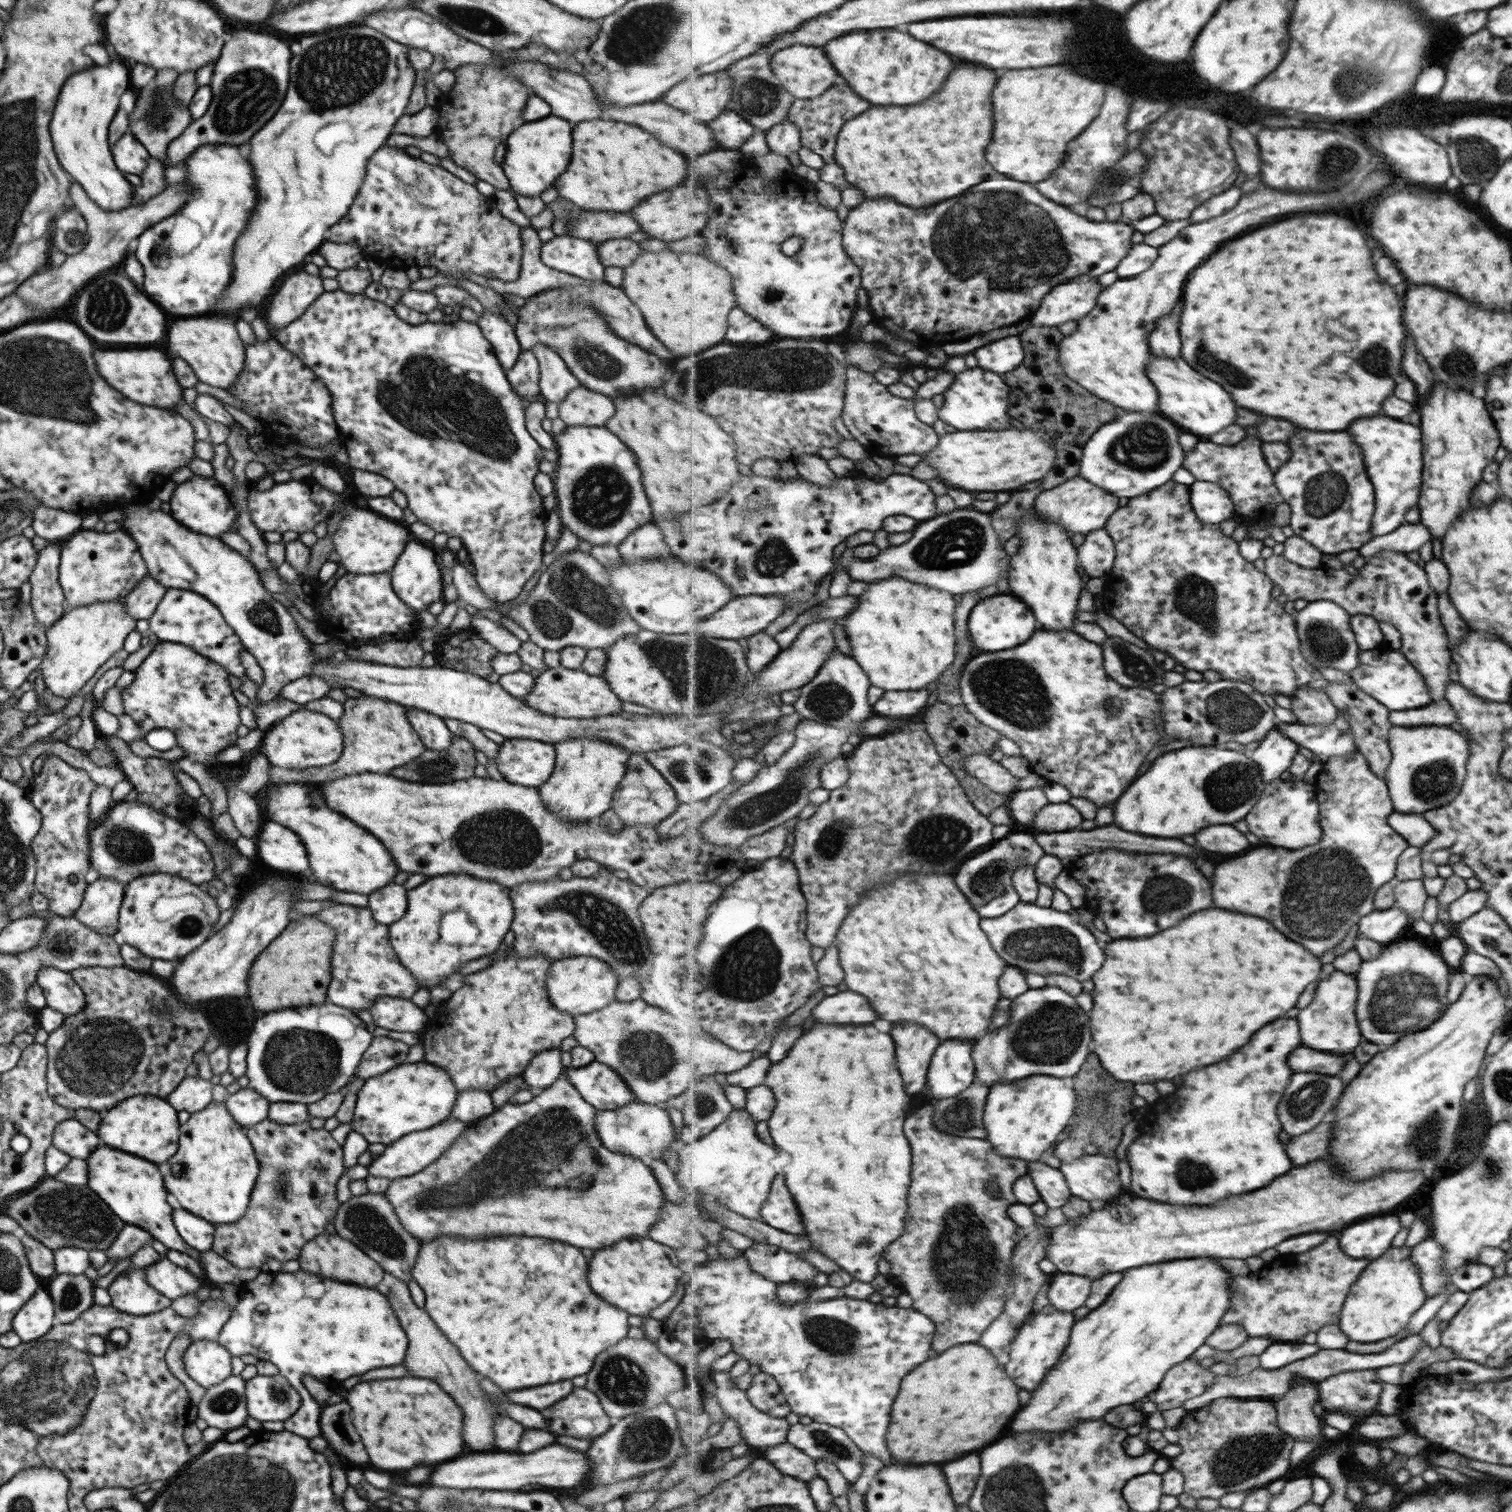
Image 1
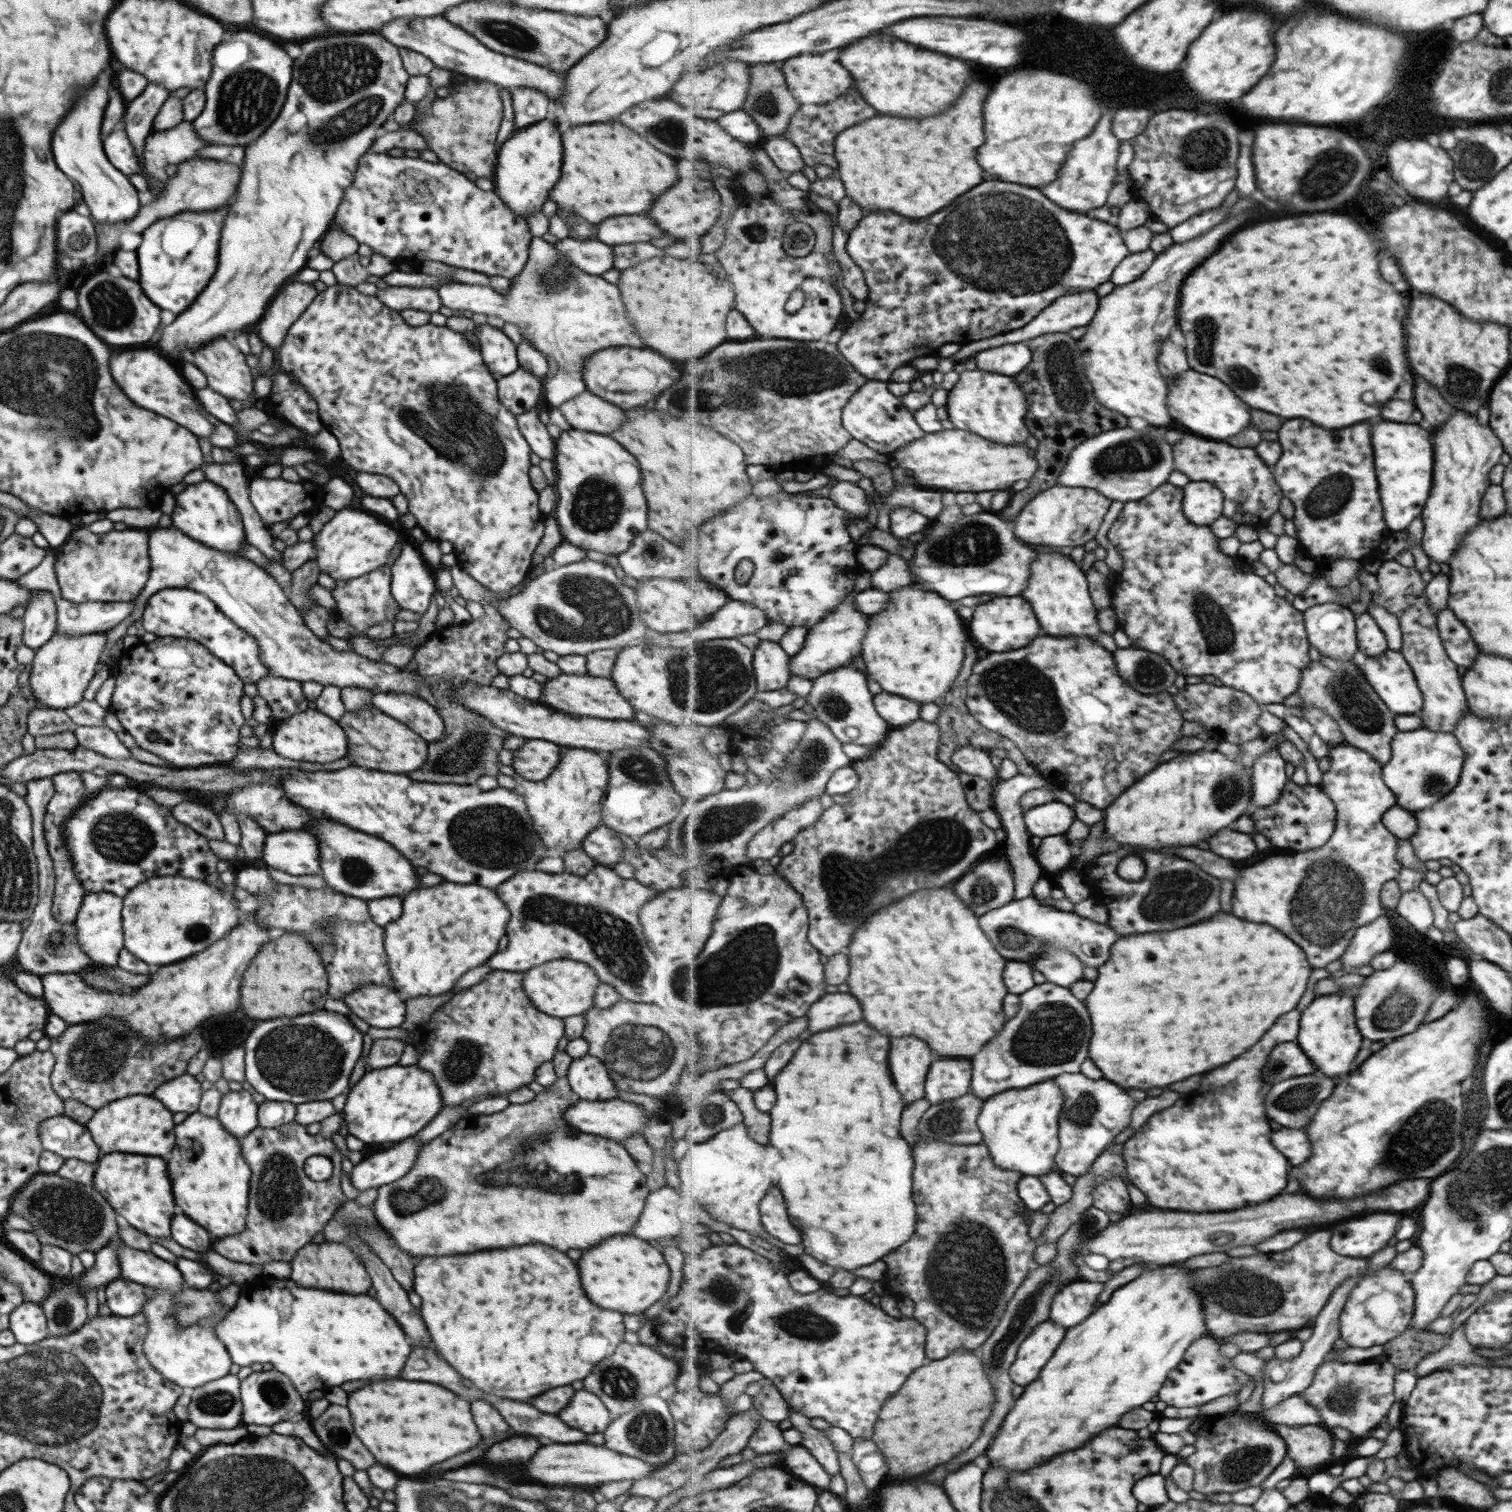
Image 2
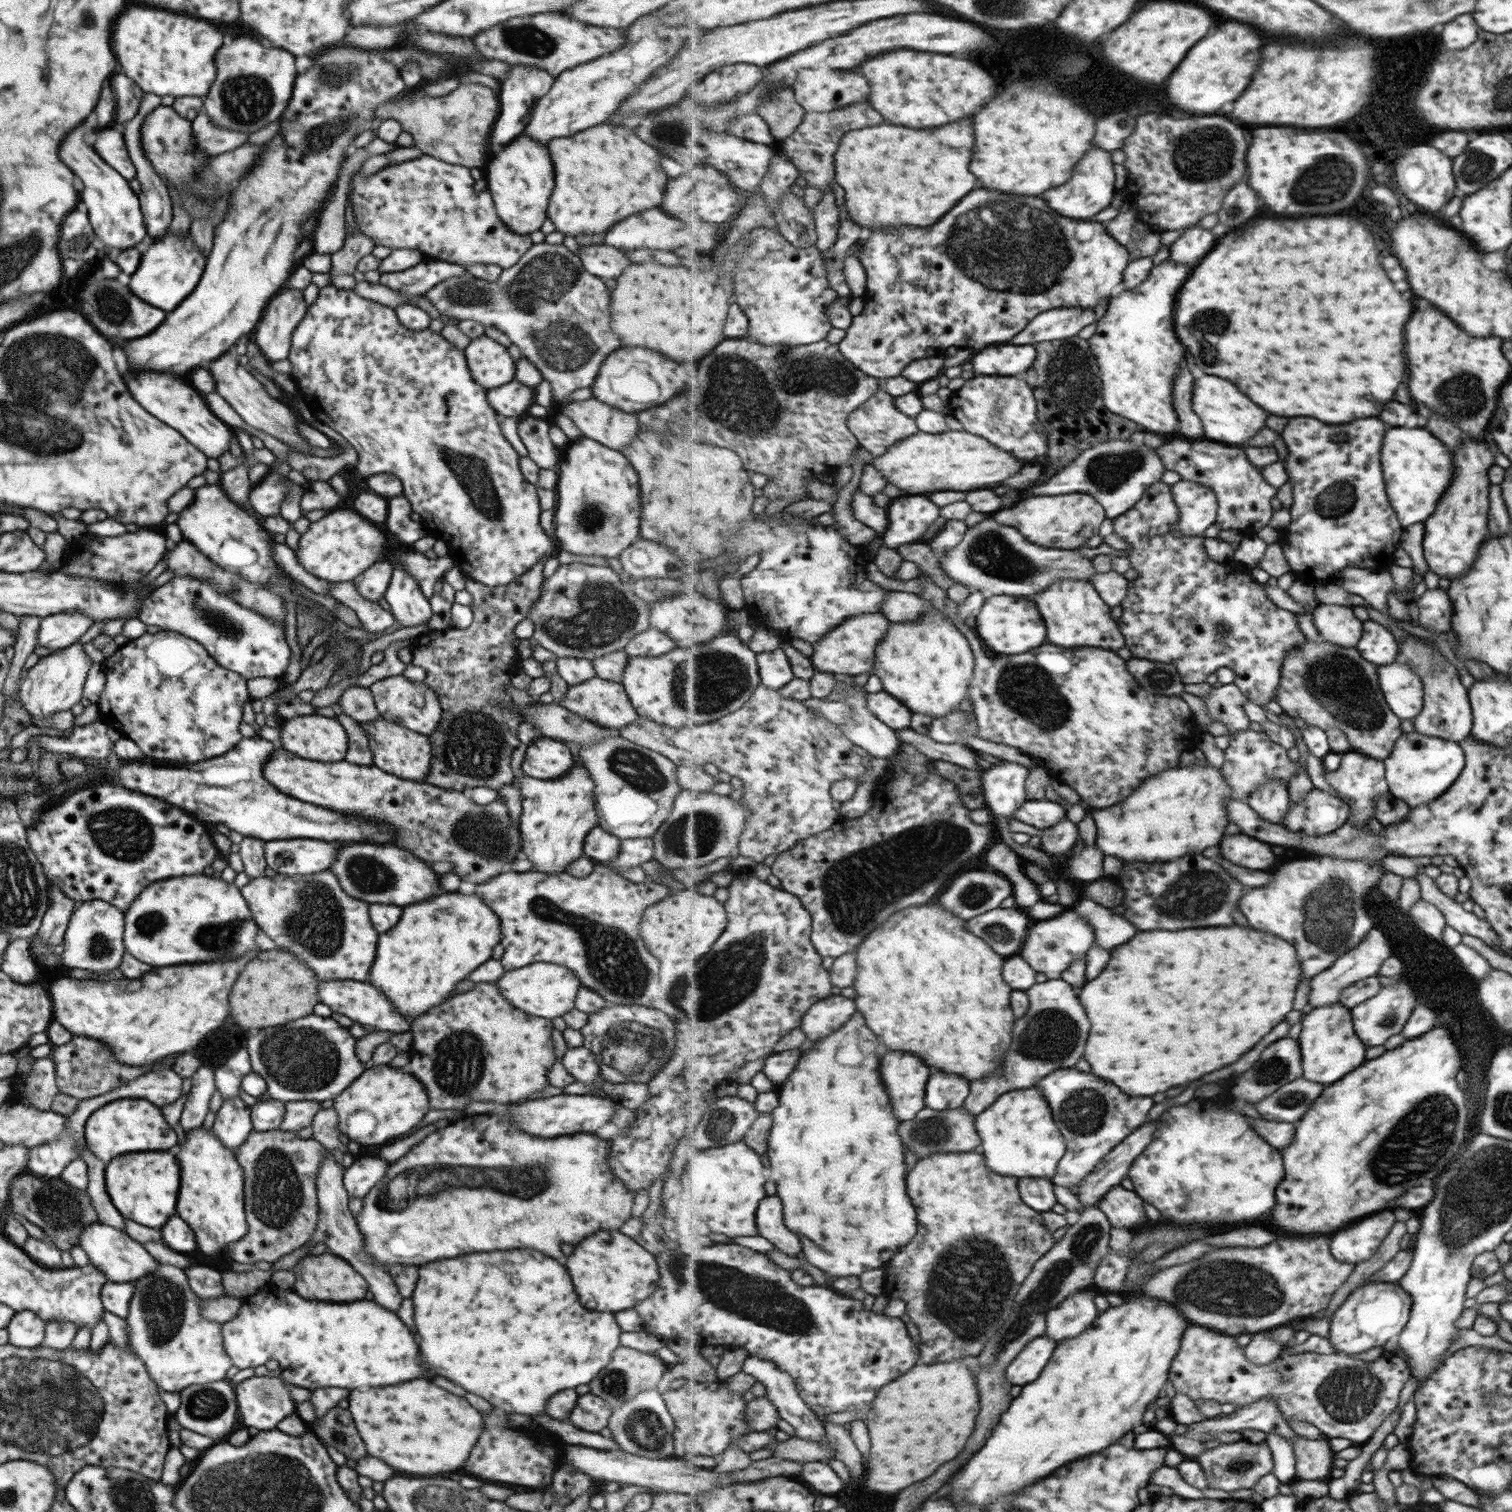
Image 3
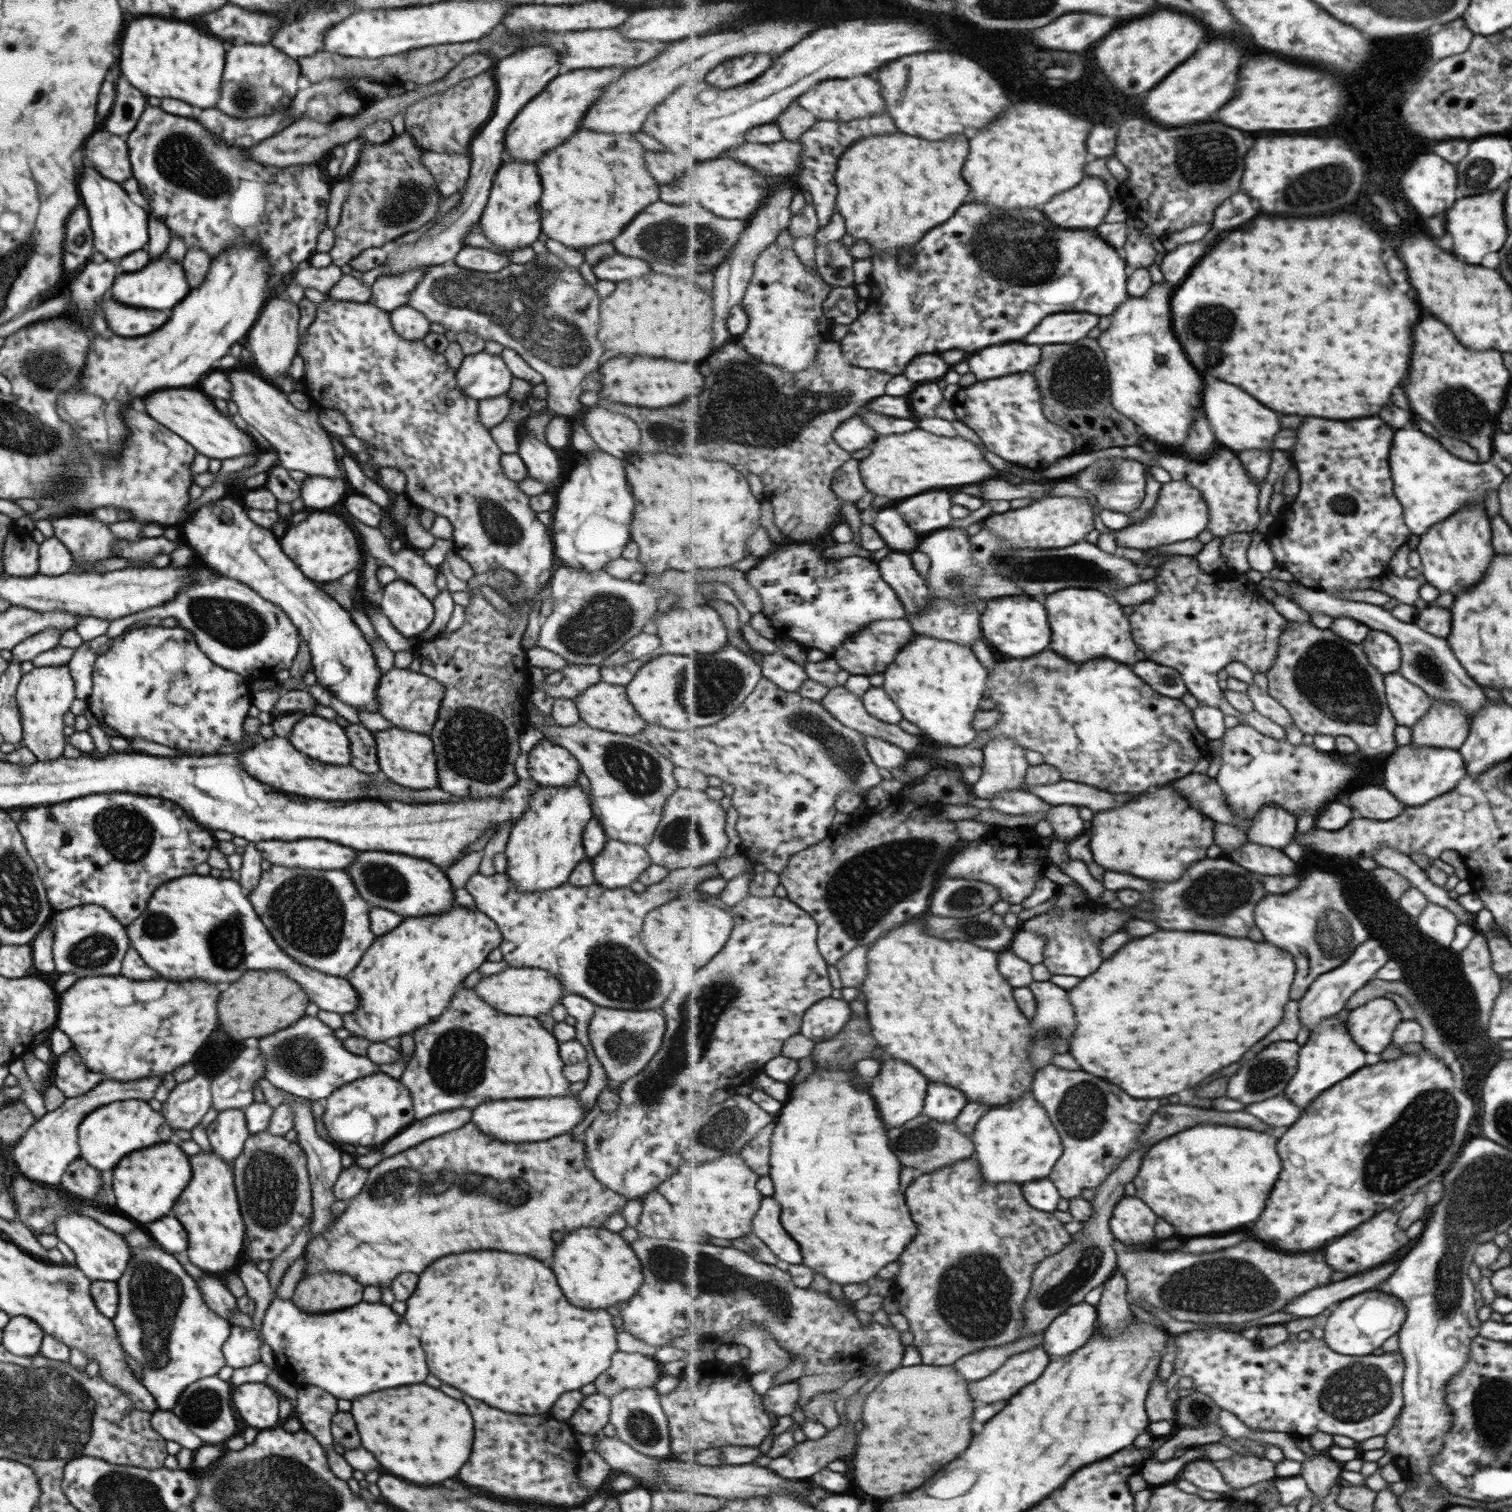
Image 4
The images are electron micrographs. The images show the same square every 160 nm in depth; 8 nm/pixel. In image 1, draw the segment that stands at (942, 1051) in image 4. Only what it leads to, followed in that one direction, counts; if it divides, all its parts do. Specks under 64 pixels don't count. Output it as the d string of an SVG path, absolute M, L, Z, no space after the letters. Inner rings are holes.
M903 874L897 880L869 890L861 904L839 928L837 947L851 990L867 996L883 1020L909 1020L931 1028L941 1040L977 1040L989 1030L995 1006L1001 1000L999 978L1009 964L993 950L981 930L982 916L957 888L953 876Z

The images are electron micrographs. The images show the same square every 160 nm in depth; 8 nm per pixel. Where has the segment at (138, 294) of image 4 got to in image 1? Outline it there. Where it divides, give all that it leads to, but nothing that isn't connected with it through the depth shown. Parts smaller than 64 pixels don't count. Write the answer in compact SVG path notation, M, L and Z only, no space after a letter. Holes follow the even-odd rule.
M202 144L185 160L185 183L191 187L187 204L152 224L138 238L135 260L145 272L143 292L165 312L195 316L207 312L231 282L231 248L255 207L255 182L250 162L232 144ZM155 248L167 250L167 262L151 262Z

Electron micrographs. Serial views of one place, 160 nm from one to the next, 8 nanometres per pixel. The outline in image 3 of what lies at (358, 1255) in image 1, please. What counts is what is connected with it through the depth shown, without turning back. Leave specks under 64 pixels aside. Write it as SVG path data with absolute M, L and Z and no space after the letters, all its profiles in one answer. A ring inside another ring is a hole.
M326 1251L318 1255L305 1255L292 1268L295 1282L291 1290L307 1300L333 1300L333 1302L347 1302L347 1300L361 1300L368 1290L367 1283L362 1276L342 1258Z

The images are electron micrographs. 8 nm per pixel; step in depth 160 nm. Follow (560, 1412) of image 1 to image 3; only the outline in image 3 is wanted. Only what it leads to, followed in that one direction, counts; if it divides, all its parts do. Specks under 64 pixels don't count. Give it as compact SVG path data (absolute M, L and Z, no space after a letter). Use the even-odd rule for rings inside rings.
M583 1394L577 1398L575 1408L569 1414L569 1422L585 1432L598 1432L607 1426L611 1408L601 1400L595 1398L593 1394Z

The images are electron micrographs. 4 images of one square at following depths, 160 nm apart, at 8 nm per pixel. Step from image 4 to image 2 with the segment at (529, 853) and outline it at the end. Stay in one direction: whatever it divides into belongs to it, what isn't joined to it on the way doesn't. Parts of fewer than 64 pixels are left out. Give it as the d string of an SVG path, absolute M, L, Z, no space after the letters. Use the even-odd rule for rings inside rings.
M564 747L565 750L560 752L561 758L553 772L547 778L538 782L527 782L524 778L519 778L509 766L497 763L501 774L511 776L515 781L515 785L523 795L527 812L532 820L531 829L535 831L539 838L542 840L543 846L547 846L548 850L566 850L569 844L577 844L583 840L583 837L591 832L599 824L601 824L601 805L602 798L604 797L605 788L608 779L608 755L600 754L597 751Z

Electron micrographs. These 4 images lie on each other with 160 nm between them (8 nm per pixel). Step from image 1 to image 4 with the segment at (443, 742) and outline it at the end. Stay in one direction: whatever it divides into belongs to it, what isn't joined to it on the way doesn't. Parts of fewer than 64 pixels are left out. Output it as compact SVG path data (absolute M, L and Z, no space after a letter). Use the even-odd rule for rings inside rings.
M393 668L383 672L377 682L375 695L379 708L378 714L393 727L427 735L437 720L443 690L445 689L437 680L424 676L421 672Z

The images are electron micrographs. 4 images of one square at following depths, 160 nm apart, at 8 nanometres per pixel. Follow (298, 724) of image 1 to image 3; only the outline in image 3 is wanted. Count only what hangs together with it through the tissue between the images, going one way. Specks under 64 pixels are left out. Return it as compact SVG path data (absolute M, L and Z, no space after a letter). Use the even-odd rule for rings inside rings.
M311 714L280 721L281 748L299 758L317 762L339 762L345 756L348 738L334 718Z

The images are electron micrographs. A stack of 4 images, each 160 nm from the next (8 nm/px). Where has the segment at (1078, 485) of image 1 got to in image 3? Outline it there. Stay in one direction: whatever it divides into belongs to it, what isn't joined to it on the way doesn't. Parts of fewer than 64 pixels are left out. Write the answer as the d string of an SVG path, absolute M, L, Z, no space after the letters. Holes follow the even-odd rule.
M1073 493L1059 496L1035 496L1027 502L1023 500L1011 510L997 512L997 520L1007 526L1019 528L1027 540L1047 548L1076 550L1084 546L1094 536L1100 534L1102 524L1107 520L1106 508L1097 497L1087 493Z

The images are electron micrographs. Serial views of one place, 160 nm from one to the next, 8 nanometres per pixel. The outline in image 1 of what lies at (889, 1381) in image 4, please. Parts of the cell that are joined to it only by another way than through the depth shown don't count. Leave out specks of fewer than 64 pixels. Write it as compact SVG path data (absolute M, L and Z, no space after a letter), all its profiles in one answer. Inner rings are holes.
M959 1344L937 1358L927 1360L927 1364L921 1364L903 1380L903 1392L899 1394L899 1400L895 1400L895 1424L891 1424L891 1440L887 1440L887 1444L891 1444L891 1452L895 1452L897 1458L907 1460L907 1464L955 1460L963 1452L987 1446L1001 1434L999 1430L1005 1430L1021 1408L1019 1390L1015 1380L1001 1368L997 1356L987 1348L979 1344Z

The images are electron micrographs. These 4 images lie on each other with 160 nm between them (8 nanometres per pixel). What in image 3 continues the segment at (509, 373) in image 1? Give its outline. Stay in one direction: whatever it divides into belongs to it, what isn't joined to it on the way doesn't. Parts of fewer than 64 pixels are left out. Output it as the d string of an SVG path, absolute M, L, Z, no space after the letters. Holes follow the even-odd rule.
M513 378L486 391L490 407L501 417L518 417L533 403L534 389Z

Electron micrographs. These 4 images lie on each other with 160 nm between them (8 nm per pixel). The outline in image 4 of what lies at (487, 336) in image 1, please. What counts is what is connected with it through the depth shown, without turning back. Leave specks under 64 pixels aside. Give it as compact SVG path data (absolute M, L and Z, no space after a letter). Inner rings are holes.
M483 350L465 355L455 371L458 387L477 402L506 393L512 378L500 355Z

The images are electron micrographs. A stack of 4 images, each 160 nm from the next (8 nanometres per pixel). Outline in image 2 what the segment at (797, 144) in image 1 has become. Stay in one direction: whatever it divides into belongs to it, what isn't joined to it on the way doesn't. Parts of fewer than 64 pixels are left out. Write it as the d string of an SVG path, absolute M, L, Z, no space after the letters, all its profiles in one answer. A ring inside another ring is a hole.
M785 135L767 138L762 145L779 170L787 174L801 172L807 165L799 147Z

